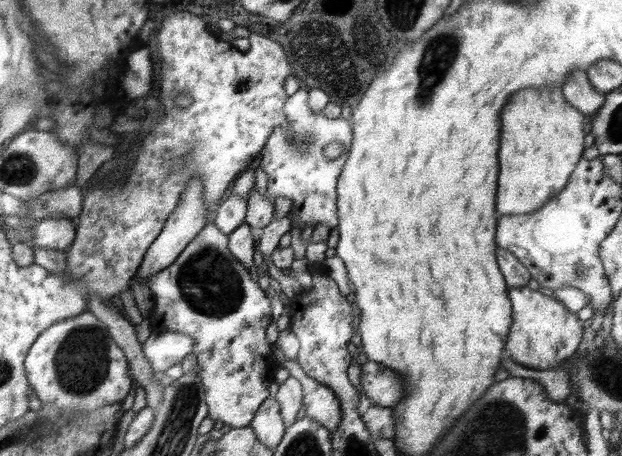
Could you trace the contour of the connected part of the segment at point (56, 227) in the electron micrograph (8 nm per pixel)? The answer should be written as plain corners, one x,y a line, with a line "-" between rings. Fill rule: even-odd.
70,218
41,220
31,228
33,245
64,252
75,240
75,226
76,220

